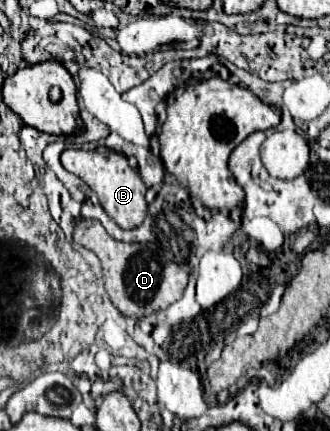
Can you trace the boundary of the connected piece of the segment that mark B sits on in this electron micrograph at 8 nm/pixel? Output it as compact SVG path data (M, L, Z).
M67 149L61 155L61 163L69 173L79 175L99 197L99 203L107 211L107 215L121 227L121 229L133 229L139 227L147 215L147 201L141 177L137 171L133 171L127 163L127 157L115 151L83 151L83 149Z

